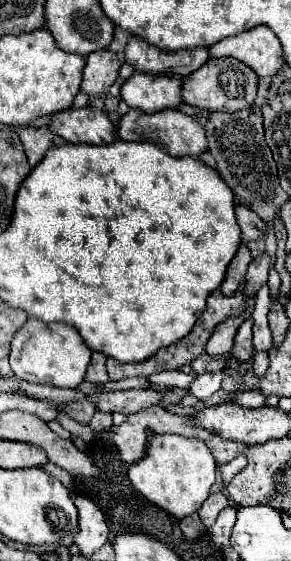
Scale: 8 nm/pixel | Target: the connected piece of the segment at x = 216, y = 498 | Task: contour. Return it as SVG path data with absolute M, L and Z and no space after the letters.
M219 492L219 494L211 494L205 502L203 502L203 506L201 506L201 510L199 510L199 518L201 518L201 522L203 522L203 526L205 528L211 528L213 524L215 524L215 520L217 520L217 514L223 510L223 508L227 508L227 496L223 494L223 492Z

